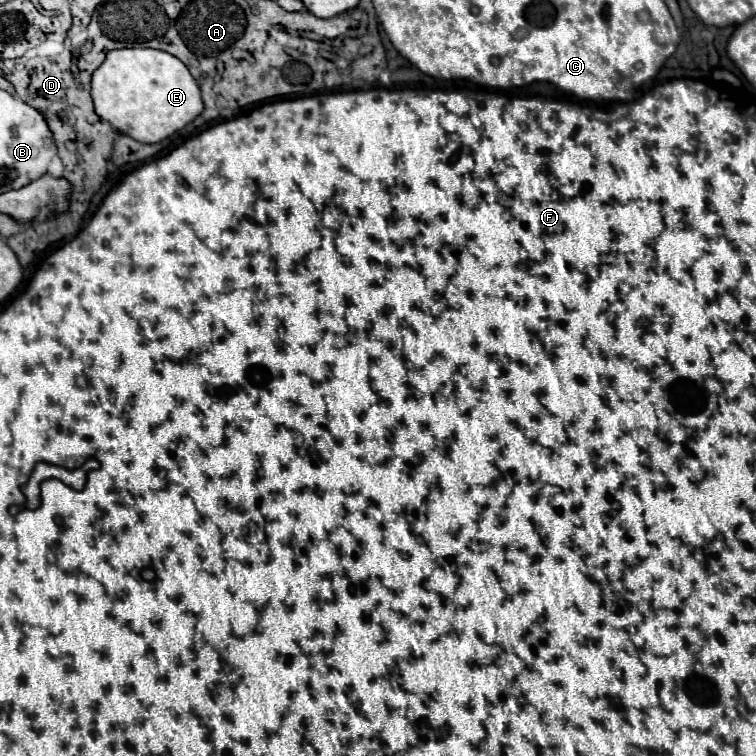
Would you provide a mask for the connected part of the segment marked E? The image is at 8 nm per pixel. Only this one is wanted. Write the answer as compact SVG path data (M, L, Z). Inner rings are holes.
M148 47L108 51L104 63L92 75L92 99L102 119L140 143L158 143L170 137L204 109L200 87L188 67L178 57Z

